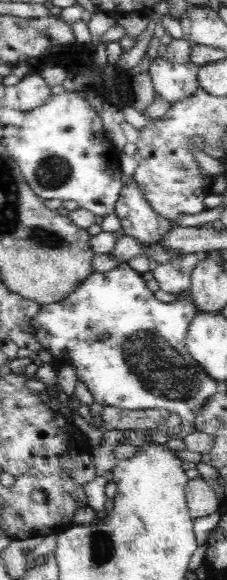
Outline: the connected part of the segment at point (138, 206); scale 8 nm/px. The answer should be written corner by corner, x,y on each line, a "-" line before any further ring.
133,176
129,185
123,185
120,190
115,213
121,220
124,235
140,239
144,246
158,242
171,227
170,221
156,214
150,203
142,198

